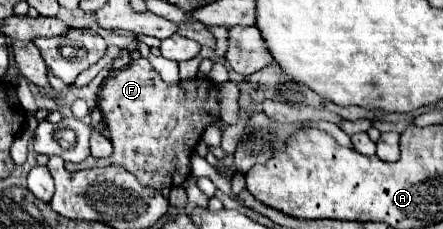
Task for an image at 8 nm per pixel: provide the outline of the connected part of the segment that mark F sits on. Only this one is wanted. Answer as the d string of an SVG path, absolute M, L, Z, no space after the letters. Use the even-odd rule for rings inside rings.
M146 58L132 60L126 68L114 70L114 76L106 78L98 94L98 108L102 110L102 118L108 126L110 142L114 146L114 154L106 158L106 162L124 164L124 168L136 174L140 184L156 188L158 192L162 192L164 188L178 188L186 182L186 178L190 176L190 158L208 126L216 124L222 132L226 130L226 124L220 118L220 90L214 82L210 82L204 76L196 76L180 80L176 84L168 84L156 74L156 70L150 66Z

